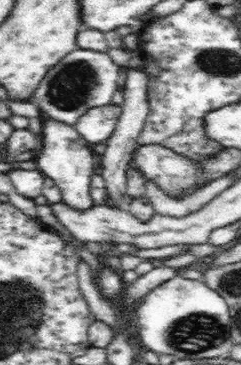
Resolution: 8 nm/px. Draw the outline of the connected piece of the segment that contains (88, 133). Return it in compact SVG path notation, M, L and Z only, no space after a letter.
M109 104L89 109L73 126L87 145L103 145L113 135L120 120L122 107Z

